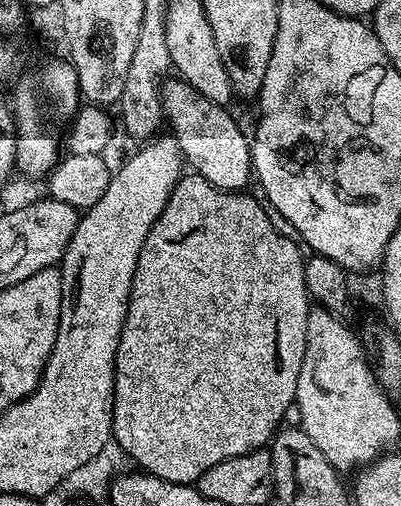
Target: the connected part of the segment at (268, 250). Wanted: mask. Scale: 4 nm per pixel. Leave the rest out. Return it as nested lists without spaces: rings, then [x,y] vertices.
[[[195,174],[181,175],[162,214],[158,214],[158,222],[150,226],[150,234],[146,234],[146,242],[142,242],[142,254],[138,254],[138,266],[134,270],[126,318],[116,351],[112,440],[136,463],[133,465],[137,469],[166,482],[195,485],[200,476],[218,466],[218,462],[263,449],[281,427],[280,419],[296,403],[298,374],[302,374],[302,358],[306,358],[306,326],[310,307],[308,287],[304,281],[306,256],[300,253],[301,245],[291,235],[283,236],[272,225],[273,217],[259,199],[256,201],[254,197],[244,195],[248,194],[243,191],[221,192],[206,182],[206,178]]]

